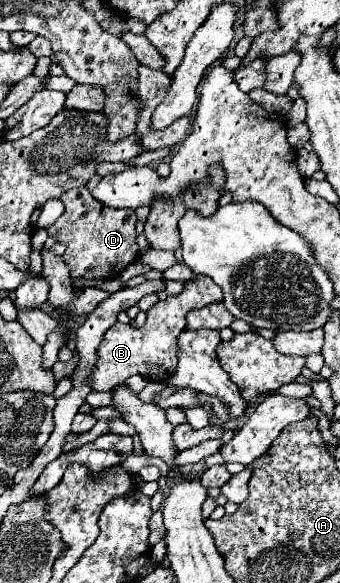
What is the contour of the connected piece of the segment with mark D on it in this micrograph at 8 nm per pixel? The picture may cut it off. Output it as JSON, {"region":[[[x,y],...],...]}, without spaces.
{"region":[[[89,188],[67,190],[61,196],[61,202],[65,204],[65,212],[47,228],[47,232],[51,238],[55,238],[55,242],[67,246],[61,258],[71,270],[71,278],[115,278],[137,260],[139,246],[135,242],[135,210],[109,208],[95,200]]]}

